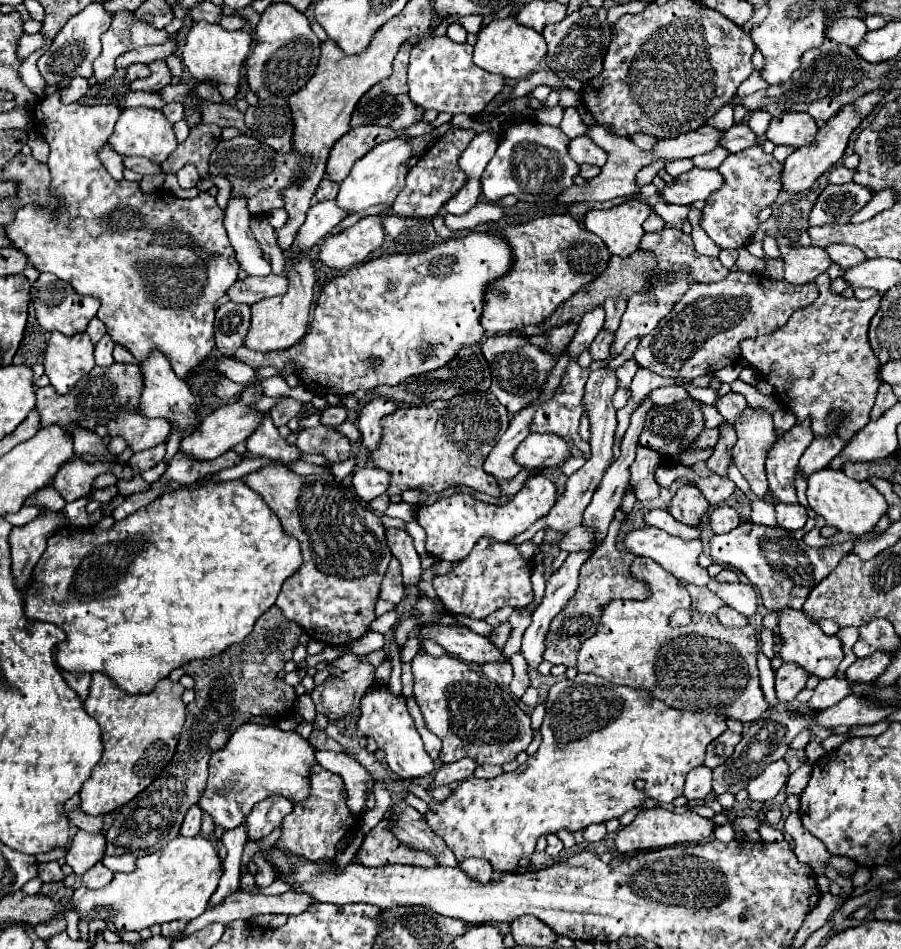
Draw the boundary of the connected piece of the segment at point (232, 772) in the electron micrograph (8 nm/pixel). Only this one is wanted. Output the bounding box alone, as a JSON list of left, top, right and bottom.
[199,724,317,830]

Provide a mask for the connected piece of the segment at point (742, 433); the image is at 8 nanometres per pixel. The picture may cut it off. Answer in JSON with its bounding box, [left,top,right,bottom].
[733,408,777,496]

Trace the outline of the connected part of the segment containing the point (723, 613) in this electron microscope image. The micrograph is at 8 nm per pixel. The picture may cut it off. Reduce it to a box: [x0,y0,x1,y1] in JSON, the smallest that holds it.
[715,606,747,628]

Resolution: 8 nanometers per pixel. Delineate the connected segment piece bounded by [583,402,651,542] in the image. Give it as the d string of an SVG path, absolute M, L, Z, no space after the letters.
M643 402L643 404L635 410L635 414L631 414L631 424L629 424L629 428L627 428L627 432L625 432L625 436L623 436L623 442L621 442L621 456L613 462L613 466L609 466L609 470L605 472L605 478L601 480L601 484L597 486L597 490L595 490L589 506L585 508L583 524L585 524L585 526L591 526L591 528L595 528L595 530L599 532L599 536L597 536L599 542L605 538L609 522L613 520L617 508L621 506L621 498L623 498L623 492L625 492L627 480L629 480L629 466L631 466L633 460L635 460L635 448L637 448L639 434L641 434L641 430L643 430L645 414L649 412L649 408L651 408L651 402Z

